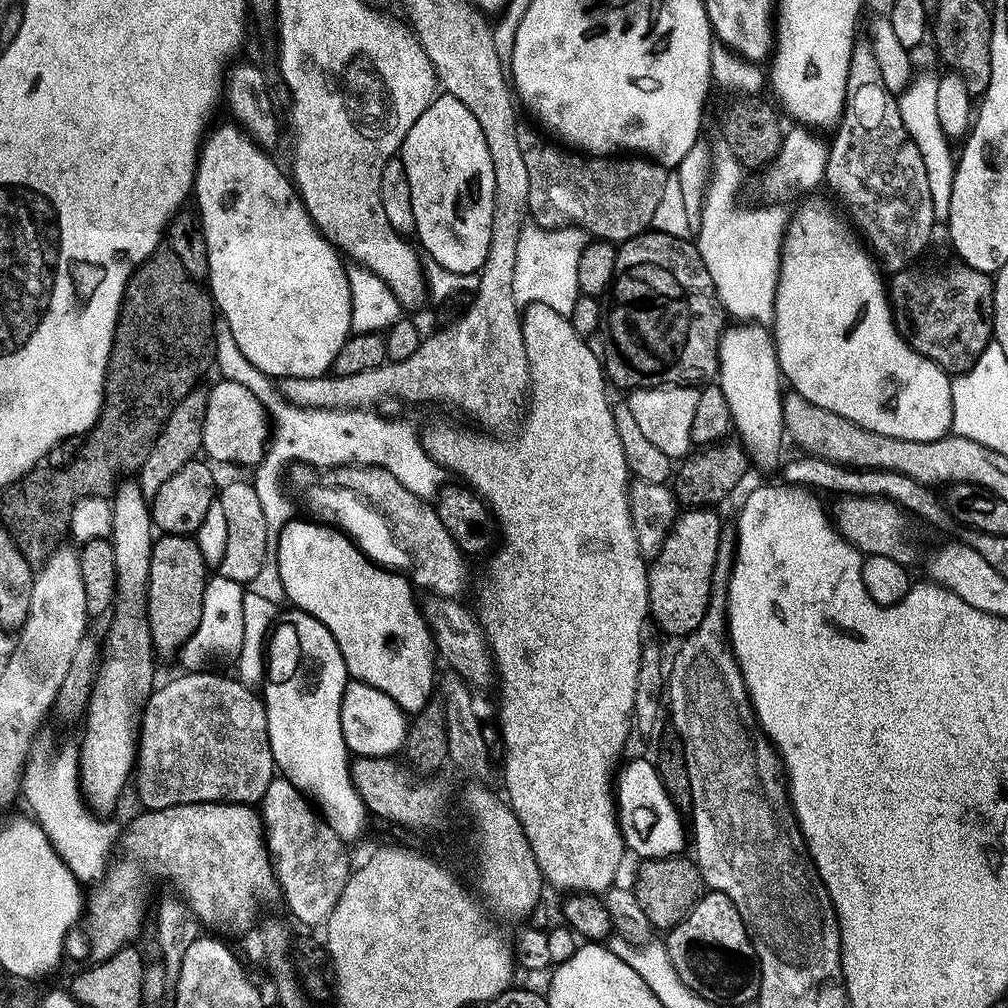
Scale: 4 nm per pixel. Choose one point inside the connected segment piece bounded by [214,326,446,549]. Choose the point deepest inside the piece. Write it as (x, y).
(327, 438)

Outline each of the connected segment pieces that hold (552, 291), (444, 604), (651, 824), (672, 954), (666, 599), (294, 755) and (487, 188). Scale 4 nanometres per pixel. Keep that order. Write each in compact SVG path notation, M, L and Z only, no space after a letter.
M525 226L518 238L518 256L514 266L516 295L521 301L545 304L550 310L565 314L574 310L574 302L582 295L578 286L578 258L586 243L583 228L542 228Z
M429 591L423 593L422 596L418 602L420 612L431 630L433 647L439 659L441 656L450 666L448 668L461 676L469 685L473 687L488 685L491 680L494 680L494 666L484 631L475 615L472 612L469 613L457 599Z
M648 758L630 760L629 764L622 770L620 768L614 776L616 818L625 849L631 855L633 852L640 860L681 855L685 851L686 824L672 799L666 794L653 761Z
M705 891L682 922L667 929L668 957L682 982L713 1006L748 1004L760 995L760 963L746 926L726 894Z
M693 508L684 510L676 517L675 525L671 527L655 557L648 564L648 610L651 619L668 636L683 638L688 636L702 622L708 613L708 604L712 600L712 579L714 566L718 558L718 546L722 539L720 533L720 516L716 510Z
M299 610L291 611L279 613L266 640L262 699L266 710L270 750L276 763L276 772L308 797L326 823L334 830L334 834L338 834L345 842L351 842L363 834L364 823L370 820L370 813L352 781L350 753L342 738L340 702L344 687L348 685L350 679L348 667L330 630L326 630L326 626L318 622L318 618Z
M437 95L422 110L418 122L410 126L398 159L406 166L406 178L410 182L410 202L416 223L414 236L420 239L419 247L432 255L431 263L440 264L459 276L479 273L486 262L486 250L490 250L490 226L494 222L494 165L490 163L490 150L486 150L486 138L482 138L482 126L478 126L474 114L458 98Z

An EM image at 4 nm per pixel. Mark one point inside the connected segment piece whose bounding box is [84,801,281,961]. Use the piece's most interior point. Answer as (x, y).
(214, 853)

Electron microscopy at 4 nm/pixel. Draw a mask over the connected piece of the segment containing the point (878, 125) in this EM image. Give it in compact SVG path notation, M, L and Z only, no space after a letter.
M857 42L852 48L844 113L840 116L839 124L835 125L835 132L836 137L828 144L824 184L844 203L843 211L847 219L876 257L881 269L888 274L903 272L911 265L908 264L911 260L918 259L927 250L938 217L934 210L934 198L930 198L930 182L926 179L926 166L922 166L922 154L908 137L908 131L902 122L900 101L886 88L881 67L868 42Z

